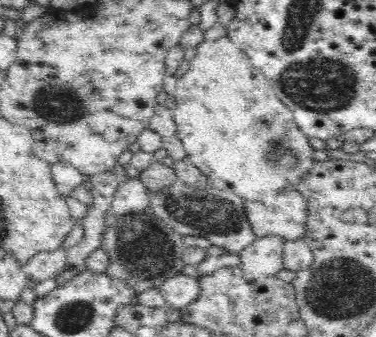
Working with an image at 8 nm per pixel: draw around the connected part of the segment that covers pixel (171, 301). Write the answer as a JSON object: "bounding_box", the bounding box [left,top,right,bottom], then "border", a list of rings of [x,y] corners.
{"bounding_box":[160,273,201,310],"border":[[[179,273],[161,285],[160,293],[166,301],[166,308],[181,310],[199,297],[201,286],[199,277]]]}

